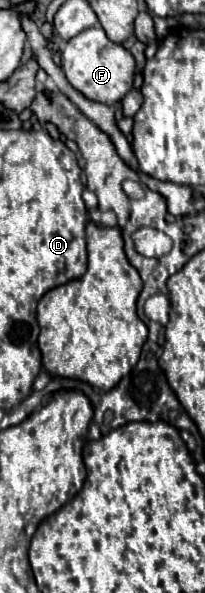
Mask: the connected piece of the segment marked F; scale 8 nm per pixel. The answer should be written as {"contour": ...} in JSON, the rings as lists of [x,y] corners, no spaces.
{"contour":[[[90,27],[70,39],[62,49],[62,69],[70,85],[86,99],[104,105],[118,105],[132,89],[136,63],[132,53],[126,51],[122,45],[112,43],[102,27]]]}

